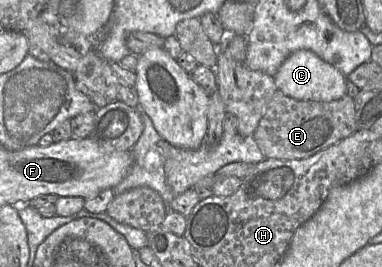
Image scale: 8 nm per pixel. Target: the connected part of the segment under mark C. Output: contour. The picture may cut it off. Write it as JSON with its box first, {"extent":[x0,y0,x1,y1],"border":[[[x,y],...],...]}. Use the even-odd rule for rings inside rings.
{"extent":[273,50,347,102],"border":[[[298,50],[289,55],[273,77],[277,89],[296,100],[329,102],[347,94],[347,77],[309,50]]]}

